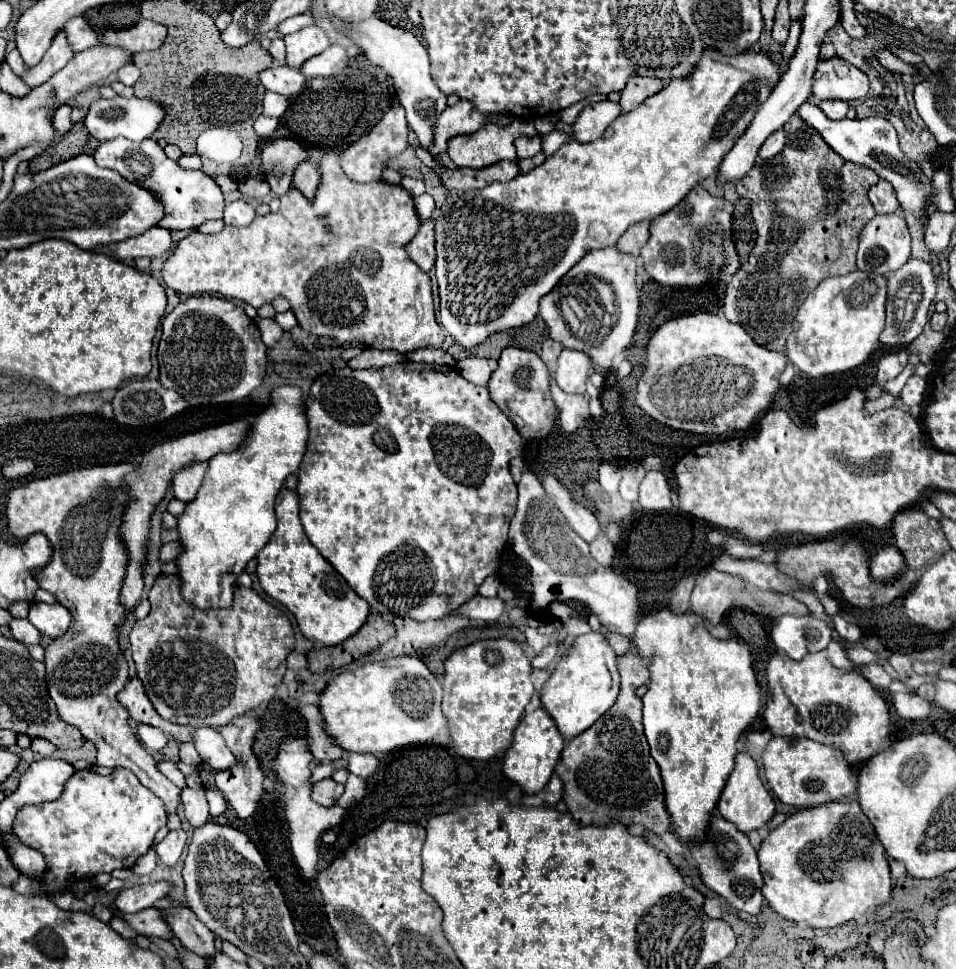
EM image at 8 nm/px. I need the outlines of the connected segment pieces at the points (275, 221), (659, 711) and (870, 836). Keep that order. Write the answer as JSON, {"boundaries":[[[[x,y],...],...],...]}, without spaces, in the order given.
{"boundaries":[[[[325,154],[319,162],[321,168],[321,184],[315,192],[315,196],[311,200],[307,200],[299,190],[291,188],[287,194],[283,194],[281,200],[281,208],[277,212],[269,212],[265,216],[257,216],[249,226],[225,226],[219,234],[201,234],[201,232],[191,232],[189,236],[185,236],[179,244],[177,250],[165,260],[163,266],[163,282],[167,284],[167,288],[175,290],[177,294],[187,294],[187,296],[195,296],[195,294],[221,294],[225,298],[233,298],[233,300],[241,300],[251,304],[253,308],[261,308],[263,304],[269,304],[275,296],[283,296],[291,302],[291,312],[295,314],[297,322],[301,328],[309,330],[315,336],[329,336],[335,338],[337,342],[357,342],[357,344],[365,344],[369,348],[377,348],[377,350],[395,350],[399,354],[409,354],[413,350],[419,348],[439,348],[445,340],[445,330],[437,324],[435,320],[435,308],[433,308],[433,296],[431,296],[431,280],[429,274],[423,272],[409,256],[405,250],[405,244],[409,240],[413,240],[413,236],[417,234],[421,222],[415,214],[415,206],[413,206],[413,198],[403,192],[403,188],[399,186],[391,186],[383,180],[379,182],[369,182],[369,184],[357,184],[347,180],[347,176],[343,174],[341,166],[339,166],[339,156],[337,154]]],[[[667,608],[645,616],[643,622],[639,622],[633,644],[643,658],[651,660],[651,684],[647,694],[643,696],[643,726],[647,742],[651,746],[651,756],[661,770],[665,806],[671,816],[673,832],[685,844],[701,844],[707,834],[707,826],[715,812],[721,790],[725,788],[725,782],[735,766],[737,740],[761,710],[761,694],[755,672],[751,668],[749,646],[733,638],[715,640],[707,632],[699,616],[691,612],[675,616]]],[[[831,802],[815,808],[803,808],[791,814],[763,840],[757,854],[765,880],[765,900],[775,912],[793,922],[805,922],[813,928],[835,928],[839,924],[861,918],[891,898],[887,854],[857,802]]]]}

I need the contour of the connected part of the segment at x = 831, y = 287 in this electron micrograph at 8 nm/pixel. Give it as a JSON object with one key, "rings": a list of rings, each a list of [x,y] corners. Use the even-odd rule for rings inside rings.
{"rings":[[[859,270],[845,276],[823,280],[801,304],[793,330],[787,338],[789,360],[807,376],[823,378],[847,372],[867,360],[877,346],[885,326],[887,282],[879,274],[863,274]]]}

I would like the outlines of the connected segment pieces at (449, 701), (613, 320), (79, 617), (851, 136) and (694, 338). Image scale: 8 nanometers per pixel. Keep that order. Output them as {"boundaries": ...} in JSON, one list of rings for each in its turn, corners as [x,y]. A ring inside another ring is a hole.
{"boundaries":[[[[507,638],[479,640],[475,644],[459,648],[447,658],[443,676],[443,714],[449,722],[451,746],[459,756],[471,760],[491,760],[511,746],[513,732],[523,716],[525,706],[529,704],[535,692],[529,676],[531,676],[531,662],[525,656],[521,644]]],[[[617,246],[591,250],[575,264],[571,274],[563,276],[563,282],[559,282],[559,286],[555,286],[539,306],[539,314],[547,324],[551,340],[567,350],[587,354],[601,374],[613,368],[613,358],[631,344],[637,326],[639,290],[635,284],[635,268],[635,256],[619,252]],[[573,314],[575,332],[569,328]]],[[[115,464],[103,468],[97,466],[89,470],[77,470],[77,472],[33,480],[9,492],[5,516],[7,516],[7,530],[15,538],[27,538],[31,532],[43,532],[49,538],[53,546],[53,556],[51,562],[39,570],[35,580],[43,590],[51,592],[57,604],[65,606],[73,616],[69,630],[45,646],[45,668],[47,668],[45,680],[47,680],[49,696],[57,704],[59,718],[67,724],[77,726],[87,740],[95,742],[97,746],[95,766],[105,766],[105,768],[121,766],[131,770],[145,788],[149,788],[155,796],[163,800],[167,812],[175,812],[181,790],[157,770],[155,766],[157,762],[147,754],[147,750],[139,744],[137,736],[133,734],[127,722],[127,710],[123,710],[123,706],[119,706],[115,698],[117,692],[123,690],[123,686],[129,680],[127,660],[119,648],[119,626],[127,616],[125,606],[121,606],[119,602],[119,590],[127,572],[125,570],[127,550],[123,548],[117,530],[121,526],[121,514],[129,500],[123,490],[125,474],[129,474],[135,468],[137,464]]],[[[805,102],[797,114],[811,124],[821,136],[823,140],[843,158],[855,164],[865,164],[871,170],[877,172],[879,178],[885,178],[887,182],[893,184],[897,198],[901,202],[901,210],[923,210],[923,206],[931,206],[931,178],[927,178],[923,174],[923,170],[919,170],[919,166],[915,166],[915,162],[911,162],[909,158],[903,156],[903,152],[899,150],[899,142],[897,142],[897,134],[895,128],[881,116],[869,116],[865,120],[831,120],[827,118],[815,102]]],[[[707,312],[687,314],[663,322],[651,336],[647,344],[647,366],[635,388],[635,402],[653,420],[675,430],[697,434],[725,434],[731,430],[747,430],[773,400],[783,368],[785,356],[781,352],[771,352],[755,344],[739,324],[731,324],[727,318]]]]}

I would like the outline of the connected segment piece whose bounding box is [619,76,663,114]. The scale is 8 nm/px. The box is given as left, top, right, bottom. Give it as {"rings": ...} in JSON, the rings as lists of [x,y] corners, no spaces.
{"rings":[[[631,76],[627,86],[621,92],[621,100],[619,106],[623,110],[623,114],[631,112],[633,108],[637,108],[645,98],[657,94],[663,88],[663,82],[657,78],[643,78],[643,76]]]}

